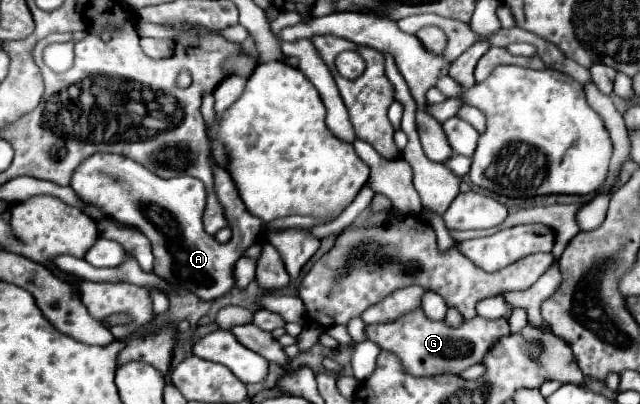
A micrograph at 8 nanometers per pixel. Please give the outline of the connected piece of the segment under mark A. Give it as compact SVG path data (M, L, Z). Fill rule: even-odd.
M95 153L79 165L71 179L71 187L83 203L97 207L105 217L137 227L151 241L151 247L155 249L153 271L159 277L165 277L165 281L195 293L203 301L213 301L231 291L235 283L233 263L249 245L259 241L265 231L265 223L245 209L231 175L221 173L217 165L213 165L213 169L215 191L233 231L231 241L223 244L204 231L206 189L201 181L189 175L161 179L123 155Z

